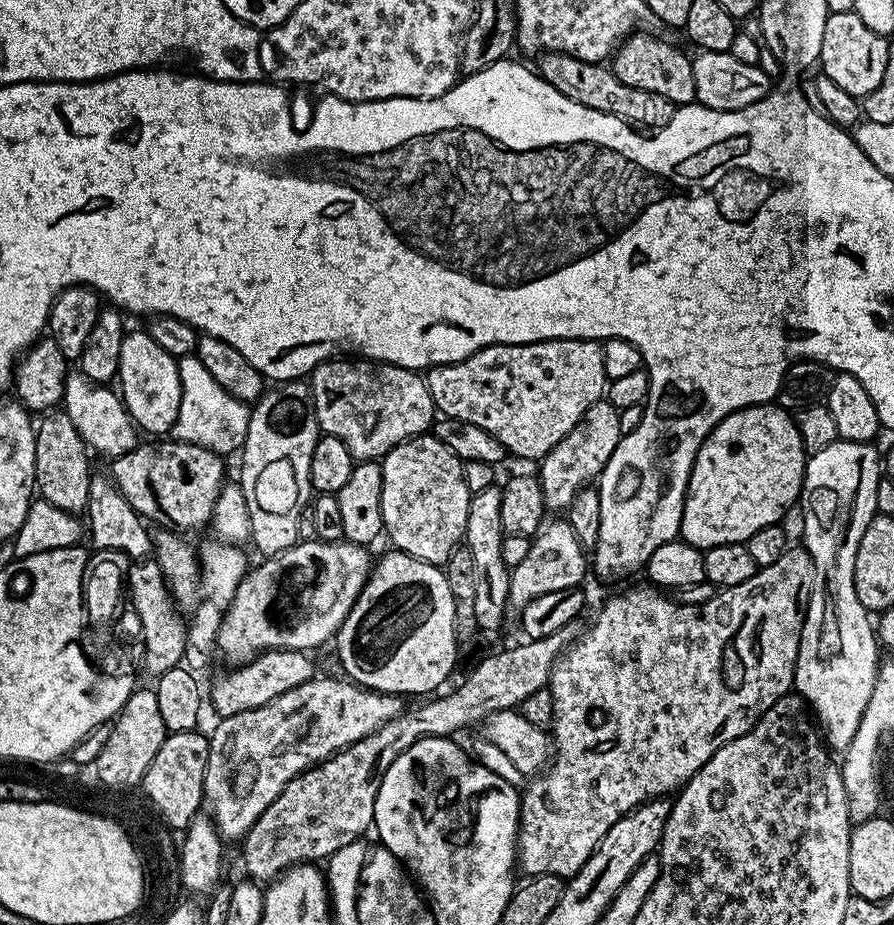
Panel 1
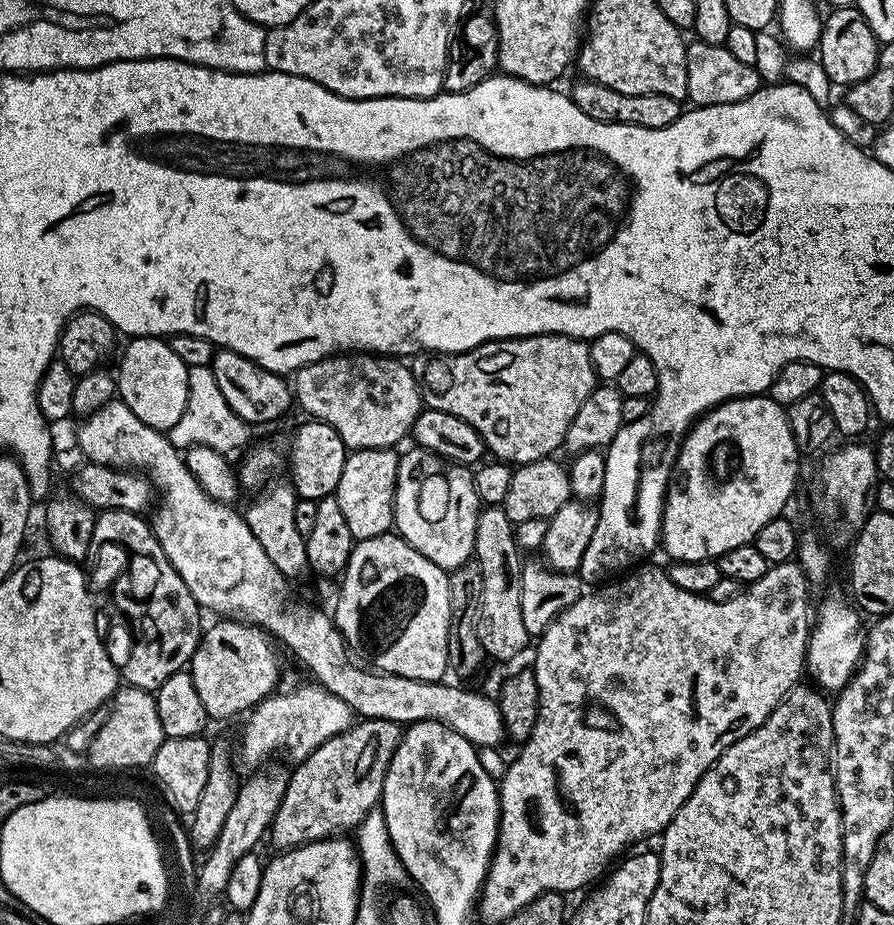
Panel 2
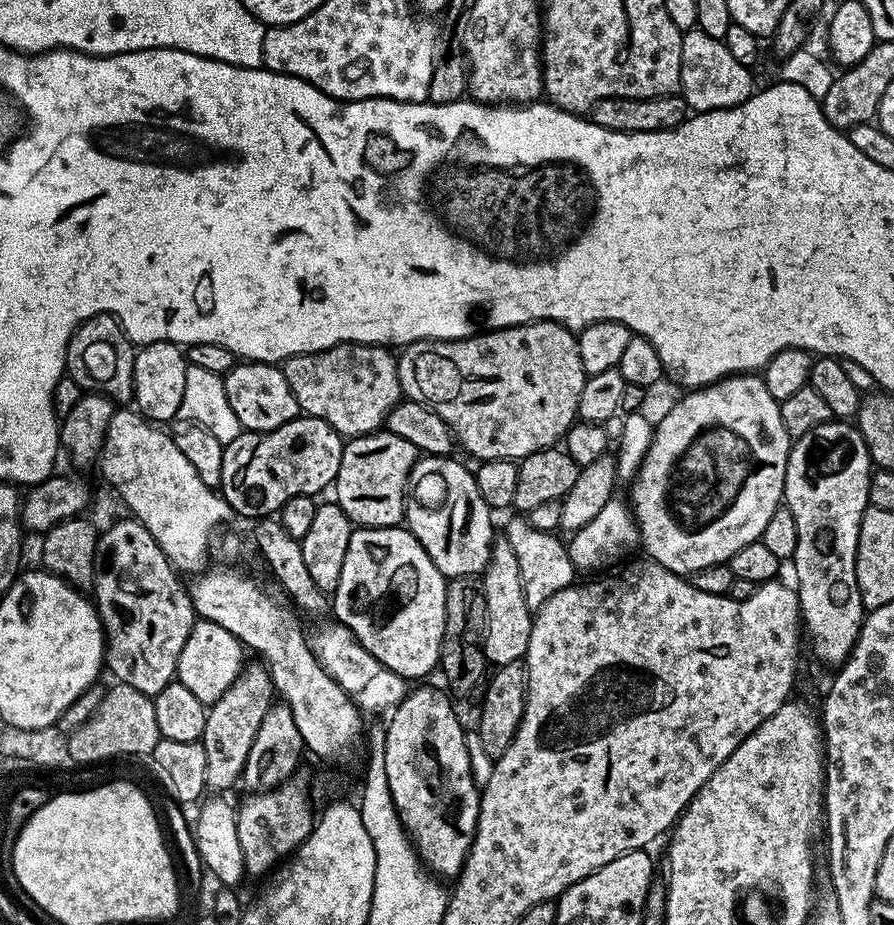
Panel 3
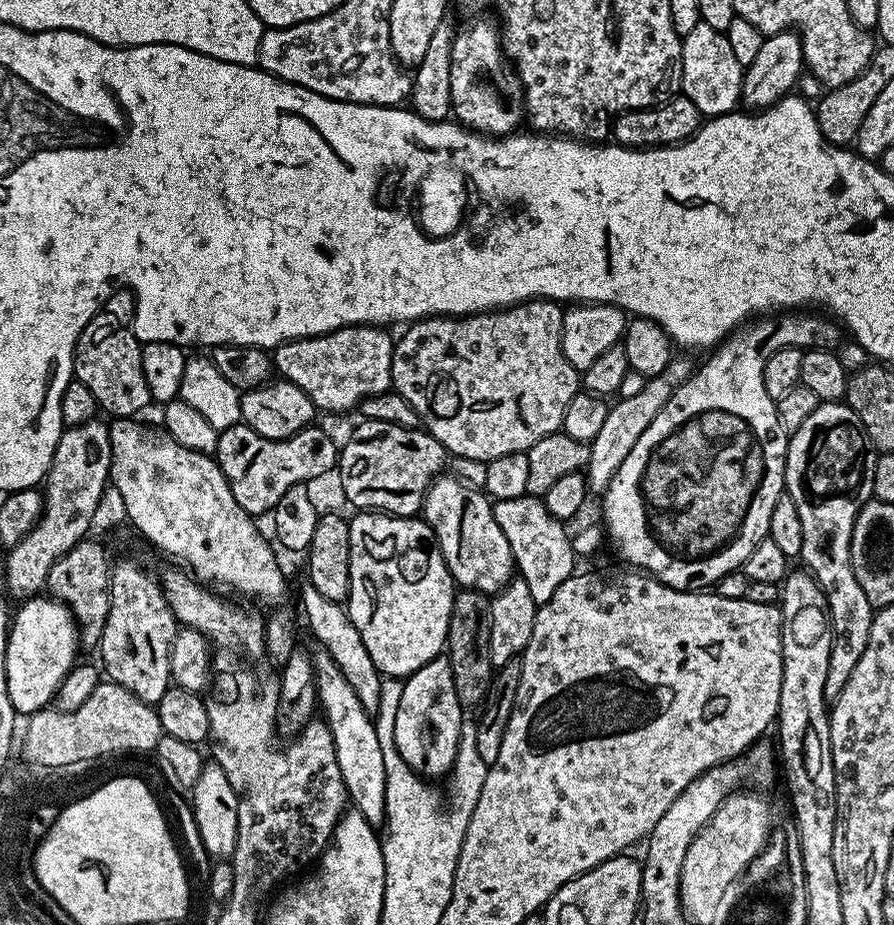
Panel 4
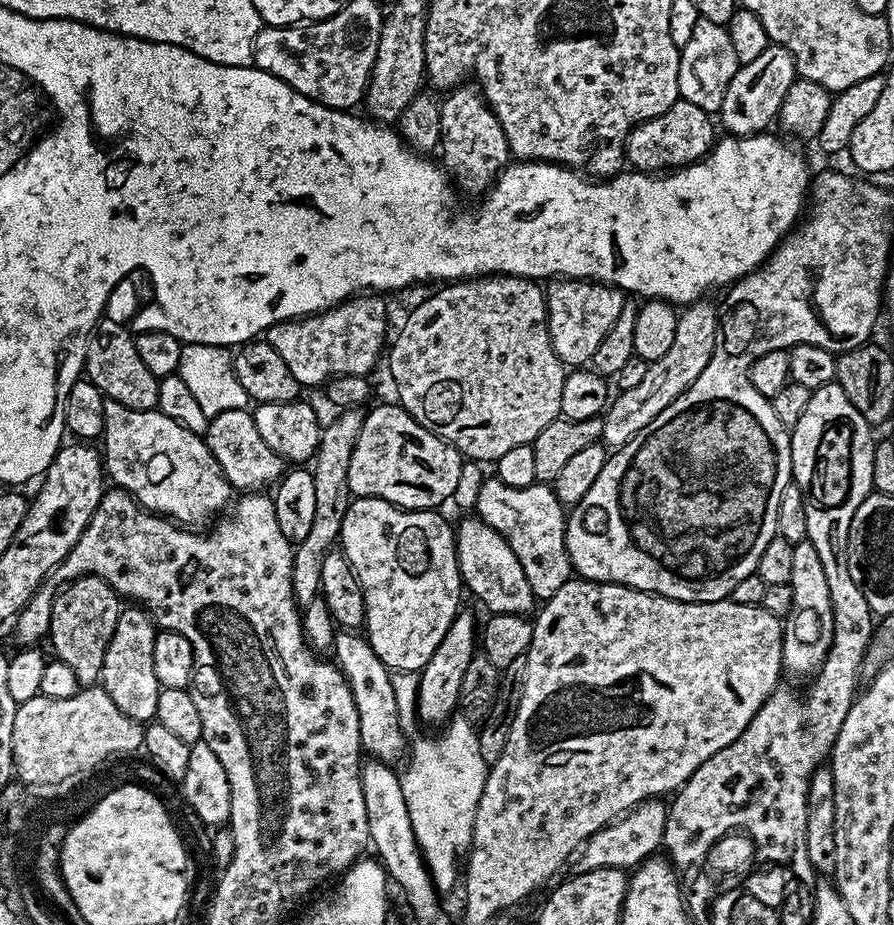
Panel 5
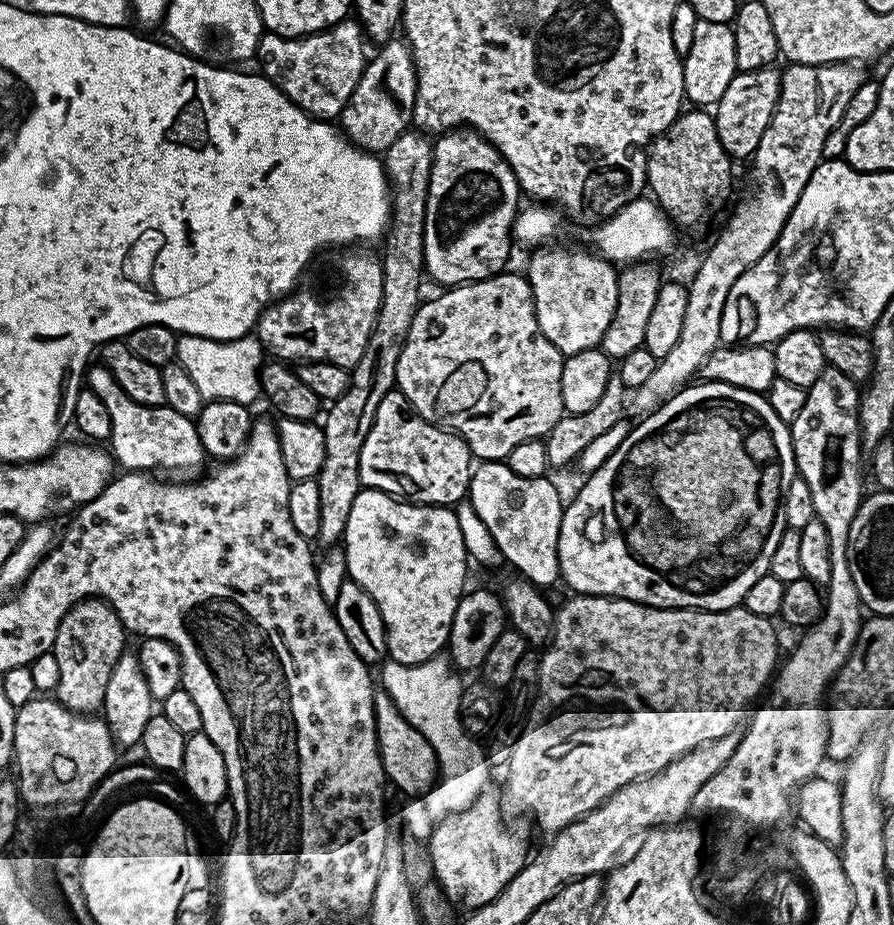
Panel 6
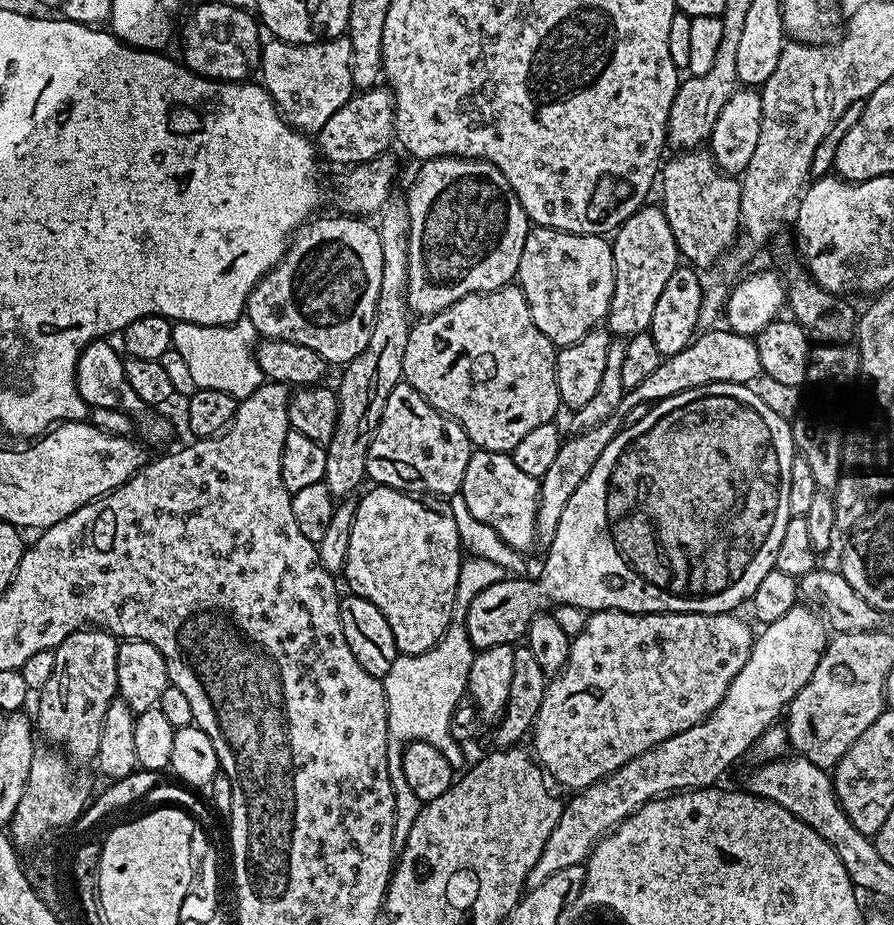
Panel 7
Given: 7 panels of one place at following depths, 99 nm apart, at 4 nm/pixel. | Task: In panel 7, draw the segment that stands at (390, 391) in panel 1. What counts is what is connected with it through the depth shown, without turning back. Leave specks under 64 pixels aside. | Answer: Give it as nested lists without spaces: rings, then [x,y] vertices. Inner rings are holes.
[[[335,214],[336,216],[328,216],[325,220],[313,219],[311,222],[305,223],[291,237],[288,249],[284,251],[284,256],[279,260],[271,272],[267,272],[261,280],[256,283],[256,289],[248,295],[248,303],[246,305],[246,319],[254,322],[254,330],[257,337],[264,336],[269,342],[278,340],[289,340],[298,346],[306,346],[315,352],[321,352],[323,356],[328,357],[329,365],[346,366],[358,354],[362,354],[362,350],[366,350],[366,342],[370,342],[370,330],[374,326],[374,318],[376,317],[376,307],[378,306],[378,290],[382,286],[382,242],[380,241],[379,231],[375,227],[372,228],[364,218],[357,218],[351,214]]]

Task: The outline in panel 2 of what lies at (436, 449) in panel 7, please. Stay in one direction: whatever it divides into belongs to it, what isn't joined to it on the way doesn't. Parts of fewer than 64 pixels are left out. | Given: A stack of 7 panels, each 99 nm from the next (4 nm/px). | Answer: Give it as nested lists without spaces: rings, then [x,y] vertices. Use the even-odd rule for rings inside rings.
[[[357,448],[349,451],[346,466],[342,466],[342,478],[338,478],[334,495],[338,506],[342,506],[342,514],[346,514],[353,541],[383,536],[393,527],[400,465],[400,456],[394,453],[392,448]]]

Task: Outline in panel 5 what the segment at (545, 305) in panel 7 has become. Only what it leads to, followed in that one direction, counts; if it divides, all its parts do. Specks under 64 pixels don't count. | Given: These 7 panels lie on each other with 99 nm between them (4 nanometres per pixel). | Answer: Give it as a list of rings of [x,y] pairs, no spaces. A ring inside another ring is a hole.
[[[567,278],[553,279],[547,285],[546,299],[550,342],[565,366],[584,366],[592,361],[594,350],[598,350],[602,338],[606,338],[610,326],[618,322],[618,314],[622,314],[626,303],[625,293],[619,288]]]

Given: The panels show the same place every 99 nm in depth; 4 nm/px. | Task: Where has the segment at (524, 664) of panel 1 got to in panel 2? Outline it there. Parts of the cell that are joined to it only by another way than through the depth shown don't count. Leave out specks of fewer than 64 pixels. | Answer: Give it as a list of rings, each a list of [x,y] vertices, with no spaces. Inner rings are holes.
[[[361,719],[342,734],[322,742],[322,746],[313,750],[305,760],[299,761],[291,769],[286,794],[282,794],[282,802],[272,815],[270,840],[272,836],[272,844],[276,850],[298,848],[301,844],[313,844],[315,840],[327,840],[337,834],[348,834],[357,829],[368,812],[380,803],[384,779],[394,758],[394,750],[400,745],[401,735],[401,725],[394,722]]]

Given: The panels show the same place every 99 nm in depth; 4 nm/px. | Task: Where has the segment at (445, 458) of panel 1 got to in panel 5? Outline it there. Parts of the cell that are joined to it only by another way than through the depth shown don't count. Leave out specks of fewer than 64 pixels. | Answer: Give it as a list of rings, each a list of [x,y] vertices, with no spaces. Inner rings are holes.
[[[475,514],[469,516],[469,520],[462,521],[460,525],[457,523],[454,528],[463,587],[467,591],[469,588],[489,608],[489,613],[528,616],[537,607],[538,601],[534,590],[530,590],[530,582],[526,582],[522,562],[518,562],[514,550],[510,550],[507,542],[485,520]]]

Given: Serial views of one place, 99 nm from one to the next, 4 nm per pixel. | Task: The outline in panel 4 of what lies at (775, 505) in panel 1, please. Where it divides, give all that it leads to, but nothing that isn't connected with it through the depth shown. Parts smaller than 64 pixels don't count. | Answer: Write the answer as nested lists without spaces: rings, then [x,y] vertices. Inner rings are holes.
[[[768,314],[737,328],[727,340],[716,345],[714,351],[709,355],[713,356],[701,368],[699,365],[684,383],[672,391],[671,398],[666,402],[666,406],[662,406],[662,410],[654,418],[654,422],[650,422],[650,426],[646,426],[646,430],[642,430],[642,438],[638,438],[638,442],[634,442],[634,450],[630,450],[630,454],[626,454],[622,466],[618,466],[610,486],[602,494],[605,524],[603,527],[606,529],[607,539],[610,544],[612,540],[617,554],[624,559],[621,561],[625,565],[647,572],[648,575],[656,580],[661,580],[663,584],[674,590],[703,592],[711,589],[722,578],[726,578],[726,574],[743,569],[746,558],[750,558],[754,546],[758,546],[758,542],[762,542],[767,537],[774,502],[778,502],[781,492],[785,491],[784,460],[788,457],[790,436],[789,433],[782,430],[782,426],[778,426],[776,401],[770,398],[770,394],[766,390],[762,361],[768,361],[770,354],[774,354],[783,348],[836,346],[840,340],[841,329],[835,323],[832,323],[833,325],[827,324],[822,317],[812,315],[816,314]]]

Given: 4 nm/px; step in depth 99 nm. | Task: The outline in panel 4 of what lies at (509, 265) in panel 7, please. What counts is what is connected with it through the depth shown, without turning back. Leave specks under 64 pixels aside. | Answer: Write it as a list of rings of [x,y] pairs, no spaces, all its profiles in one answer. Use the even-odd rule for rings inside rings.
[[[476,18],[476,21],[469,26],[468,29],[457,31],[456,41],[452,43],[452,53],[450,54],[450,98],[452,99],[452,116],[455,117],[459,123],[463,124],[465,128],[470,128],[474,132],[483,132],[486,136],[495,136],[503,138],[505,136],[513,135],[517,131],[516,128],[526,116],[526,109],[524,107],[524,87],[520,85],[520,77],[516,75],[515,68],[512,67],[507,56],[504,55],[504,46],[502,43],[502,32],[495,23],[491,24],[488,20],[480,20],[484,18]]]

